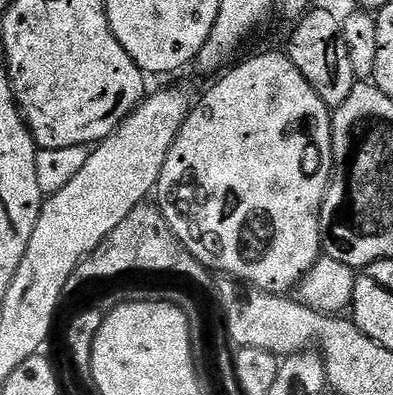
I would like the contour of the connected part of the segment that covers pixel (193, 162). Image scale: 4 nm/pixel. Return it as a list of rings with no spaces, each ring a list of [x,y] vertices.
[[[283,51],[260,52],[249,60],[243,60],[229,67],[217,79],[221,80],[197,104],[195,101],[191,105],[182,130],[178,130],[178,138],[174,138],[174,146],[170,146],[170,154],[166,154],[166,166],[162,166],[162,174],[156,183],[154,200],[181,244],[197,258],[204,258],[204,255],[209,252],[213,256],[211,267],[217,273],[218,271],[224,272],[220,274],[251,284],[253,288],[261,288],[277,294],[288,294],[291,293],[291,288],[293,291],[299,285],[304,275],[322,256],[320,211],[332,177],[332,112],[326,106],[326,102],[322,102],[322,98],[314,94],[314,86],[310,86],[310,82],[302,78],[302,70],[298,70],[298,66],[294,66],[292,59]]]

